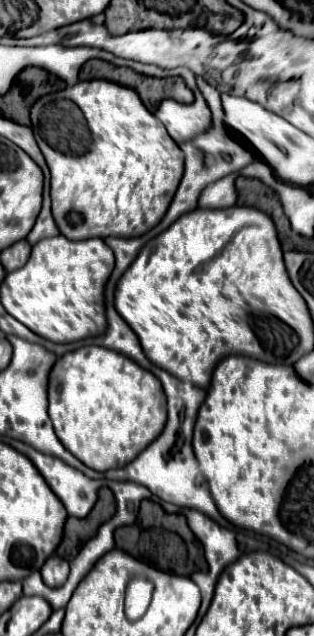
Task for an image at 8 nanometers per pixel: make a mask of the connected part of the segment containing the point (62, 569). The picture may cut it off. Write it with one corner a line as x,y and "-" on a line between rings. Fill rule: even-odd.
50,556
46,560
46,564
42,566
42,570
40,570
44,584
50,586
50,588
62,586
66,582
66,578
68,578
68,572
70,572
68,562
64,558
60,558
60,556

